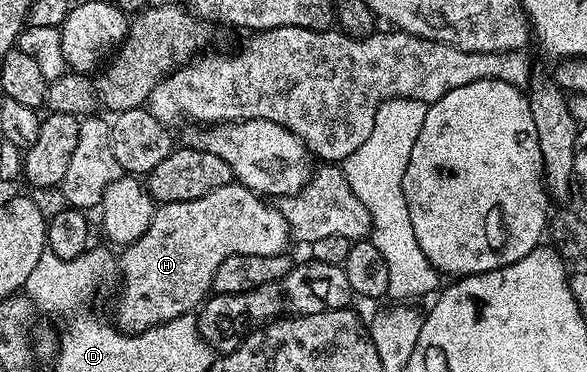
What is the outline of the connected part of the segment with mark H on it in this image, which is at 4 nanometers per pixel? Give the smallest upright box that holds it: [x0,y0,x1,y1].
[120,183,290,332]

